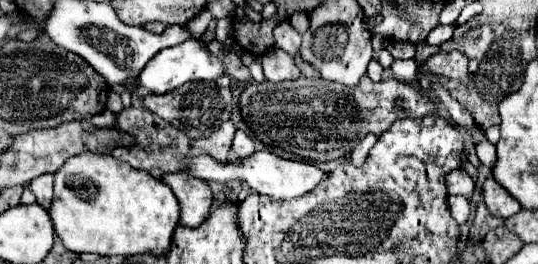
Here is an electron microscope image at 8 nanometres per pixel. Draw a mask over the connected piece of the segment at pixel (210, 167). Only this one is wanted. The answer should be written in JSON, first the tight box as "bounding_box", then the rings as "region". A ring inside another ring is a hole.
{"bounding_box":[179,150,325,200],"region":[[[261,150],[261,152],[255,152],[247,158],[233,158],[233,160],[227,160],[227,162],[215,160],[209,154],[199,154],[199,156],[181,158],[179,164],[181,164],[181,170],[185,170],[187,174],[191,174],[199,180],[205,180],[205,182],[227,184],[227,182],[233,182],[233,180],[245,180],[257,194],[265,194],[265,196],[271,196],[275,200],[291,200],[291,198],[303,196],[311,188],[315,188],[321,182],[321,178],[325,176],[325,172],[319,170],[317,166],[313,166],[313,164],[285,160],[285,158],[271,154],[269,150]]]}

